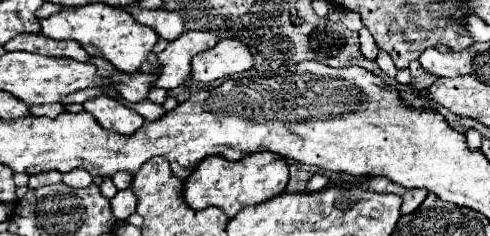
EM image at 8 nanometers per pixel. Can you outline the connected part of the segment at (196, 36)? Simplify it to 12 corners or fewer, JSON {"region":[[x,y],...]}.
{"region":[[184,31],[158,55],[156,85],[174,89],[192,71],[192,57],[214,47],[212,31]]}

